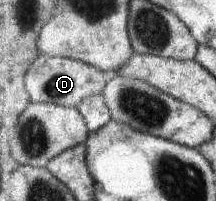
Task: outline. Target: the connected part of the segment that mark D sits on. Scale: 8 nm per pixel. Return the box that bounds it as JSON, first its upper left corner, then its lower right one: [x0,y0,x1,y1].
[25,55,111,108]

